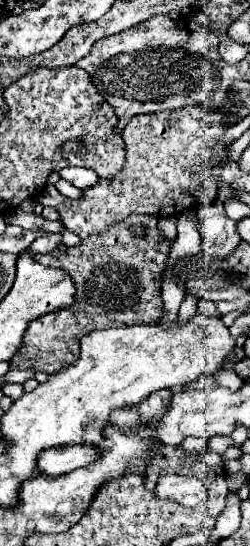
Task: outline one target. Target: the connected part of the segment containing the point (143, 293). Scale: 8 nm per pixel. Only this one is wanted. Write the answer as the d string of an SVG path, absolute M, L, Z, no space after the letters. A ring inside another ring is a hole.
M131 214L101 236L85 238L67 252L55 250L49 254L35 254L39 262L67 270L77 284L77 296L71 308L45 314L29 324L21 348L27 350L27 368L57 374L79 360L79 340L85 334L103 328L157 324L163 312L159 280L169 256L169 246L171 242L165 242L157 230L157 218ZM133 224L143 224L145 234L135 236L131 232Z

